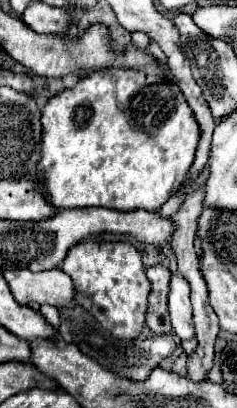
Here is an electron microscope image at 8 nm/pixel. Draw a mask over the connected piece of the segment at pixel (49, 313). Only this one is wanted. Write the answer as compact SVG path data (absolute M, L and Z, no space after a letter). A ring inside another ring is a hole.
M42 305L40 307L40 313L46 318L46 321L58 330L60 324L60 315L56 307L51 305Z

